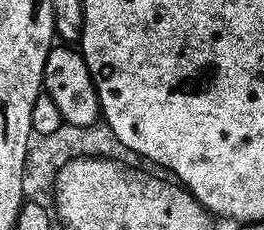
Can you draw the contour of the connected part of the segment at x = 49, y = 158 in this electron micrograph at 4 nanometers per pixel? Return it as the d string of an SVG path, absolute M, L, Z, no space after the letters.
M104 121L97 122L91 127L75 127L74 125L62 124L58 131L48 135L34 133L27 143L27 156L23 163L22 186L26 201L38 203L40 206L51 207L53 205L55 179L59 171L71 159L77 157L110 158L113 162L123 163L132 170L141 170L145 175L154 176L165 183L179 183L175 171L155 162L147 155L134 151L120 142L119 137L111 131L111 127Z

